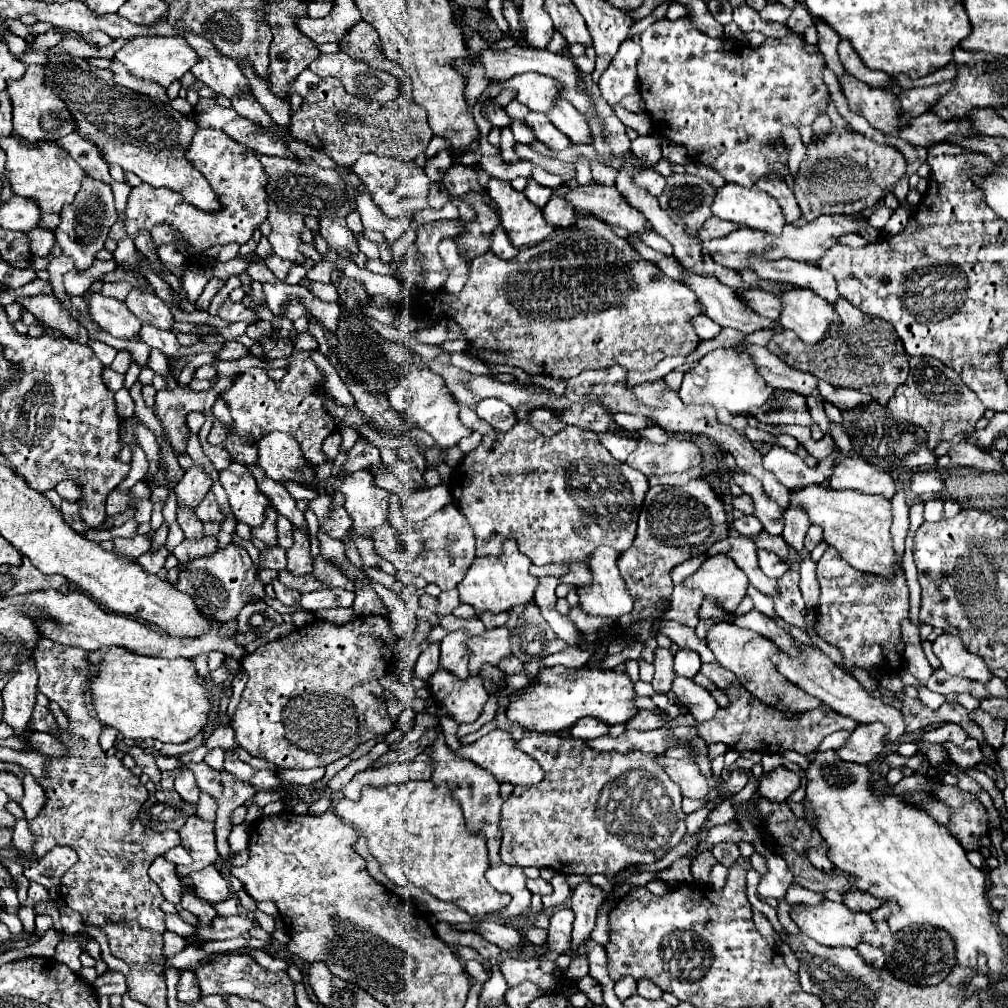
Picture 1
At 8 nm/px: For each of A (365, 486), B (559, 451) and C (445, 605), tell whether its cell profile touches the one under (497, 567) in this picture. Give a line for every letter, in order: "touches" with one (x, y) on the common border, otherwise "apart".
A: apart
B: touches (502, 552)
C: touches (458, 596)

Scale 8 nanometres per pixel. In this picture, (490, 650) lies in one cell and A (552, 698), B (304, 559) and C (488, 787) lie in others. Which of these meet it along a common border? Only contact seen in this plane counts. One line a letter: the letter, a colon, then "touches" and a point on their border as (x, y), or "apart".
A: apart
B: apart
C: apart

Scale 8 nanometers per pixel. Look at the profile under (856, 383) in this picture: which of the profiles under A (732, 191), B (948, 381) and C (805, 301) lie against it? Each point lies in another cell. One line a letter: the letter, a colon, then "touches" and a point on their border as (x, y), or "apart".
A: apart
B: touches (903, 383)
C: touches (833, 331)

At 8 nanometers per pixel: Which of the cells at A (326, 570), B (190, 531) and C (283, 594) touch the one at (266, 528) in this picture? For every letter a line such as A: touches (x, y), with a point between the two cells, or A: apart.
A: apart
B: apart
C: apart

